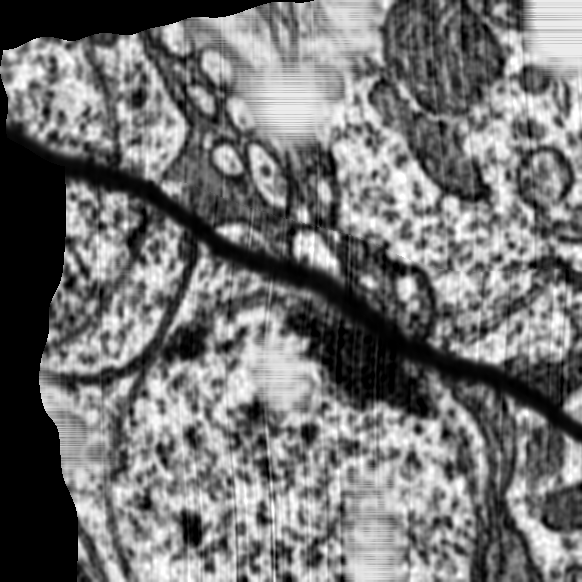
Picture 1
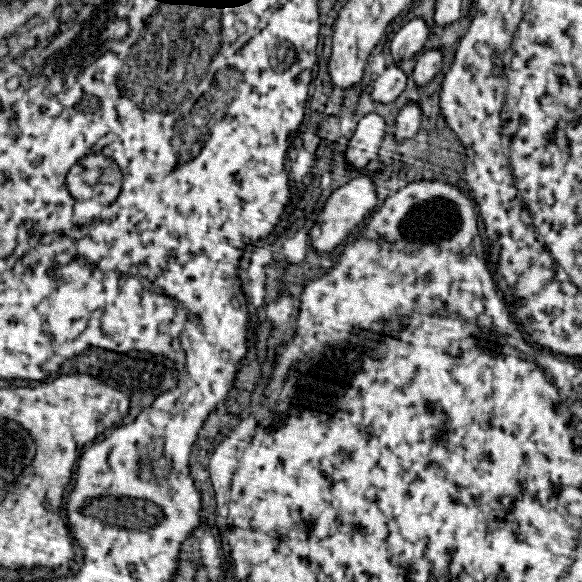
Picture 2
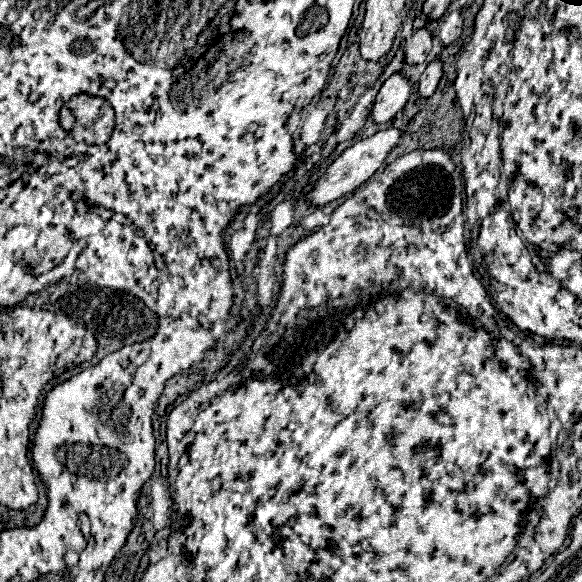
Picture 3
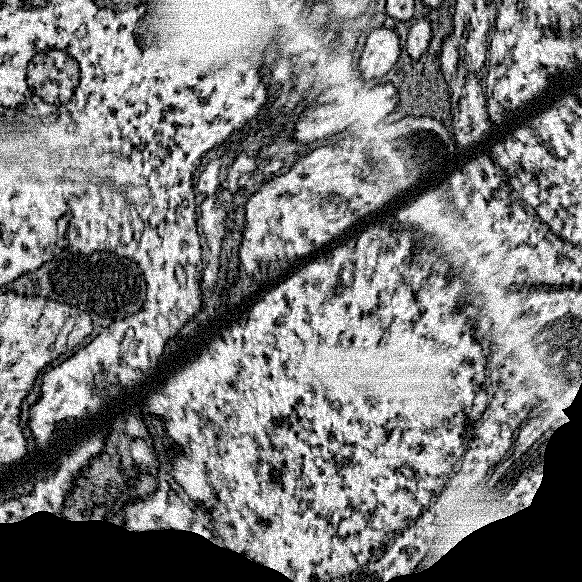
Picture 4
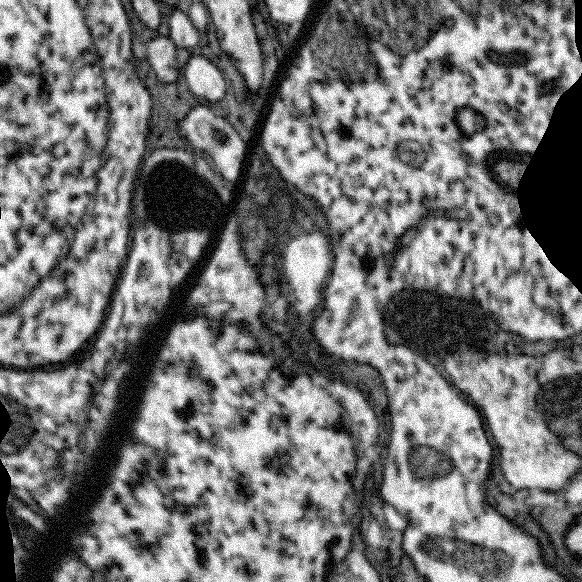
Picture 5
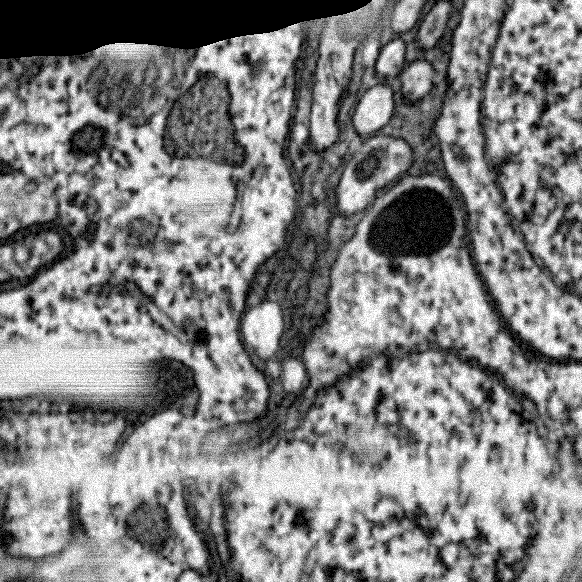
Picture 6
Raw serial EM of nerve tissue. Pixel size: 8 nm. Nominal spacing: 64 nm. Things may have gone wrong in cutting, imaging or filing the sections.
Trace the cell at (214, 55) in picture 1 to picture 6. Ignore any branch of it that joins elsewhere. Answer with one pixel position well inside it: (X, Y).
(407, 11)

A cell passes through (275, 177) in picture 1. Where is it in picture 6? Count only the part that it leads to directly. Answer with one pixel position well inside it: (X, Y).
(375, 110)

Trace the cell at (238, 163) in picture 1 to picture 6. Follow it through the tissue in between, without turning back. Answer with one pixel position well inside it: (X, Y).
(415, 81)

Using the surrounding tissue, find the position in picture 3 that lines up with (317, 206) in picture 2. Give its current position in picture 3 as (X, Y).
(313, 169)

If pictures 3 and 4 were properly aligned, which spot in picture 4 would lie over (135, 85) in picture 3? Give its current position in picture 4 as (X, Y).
(97, 32)

